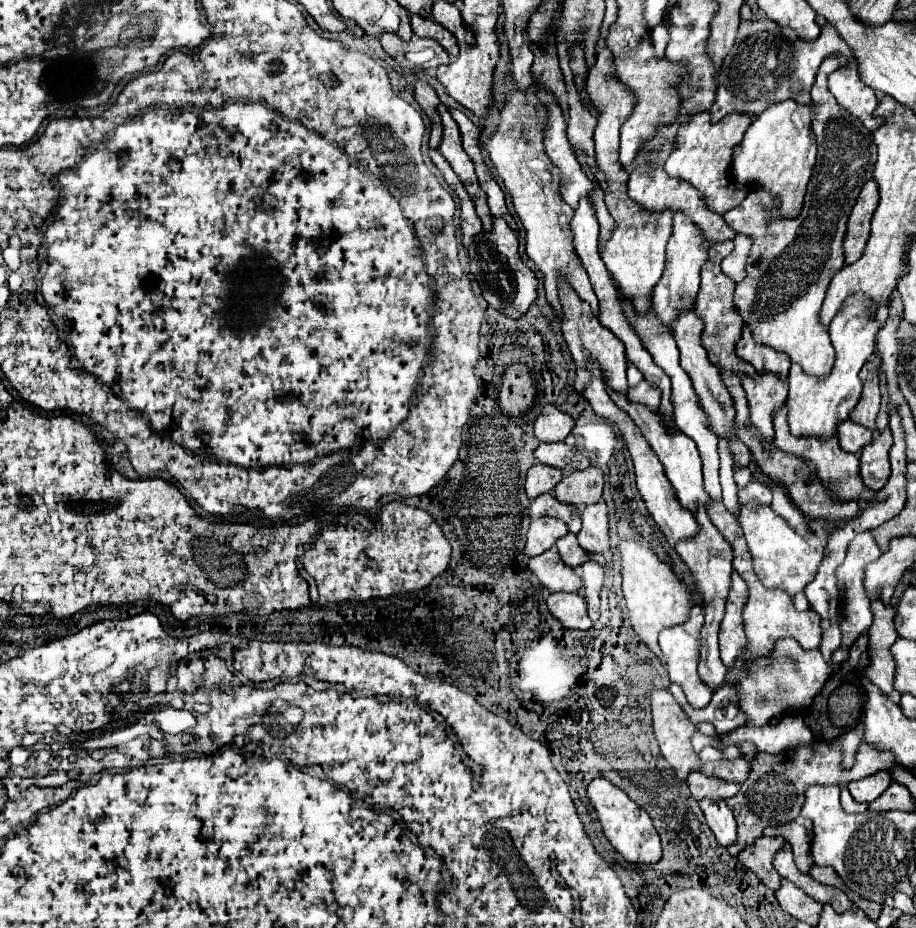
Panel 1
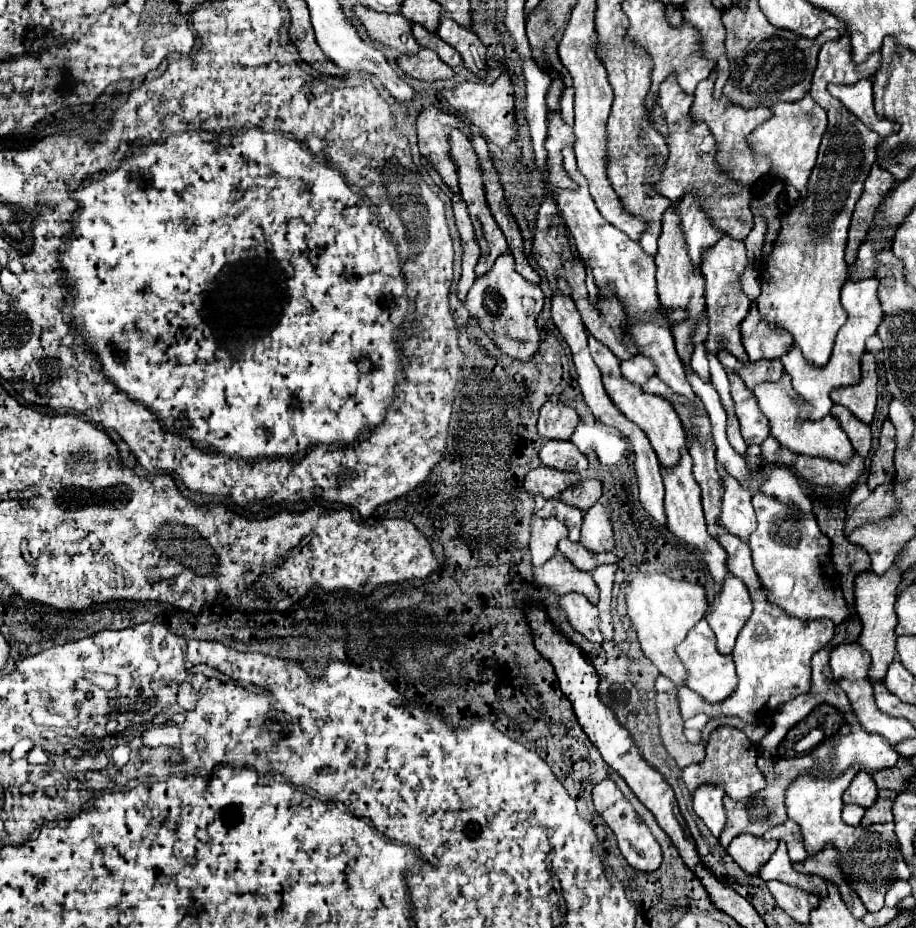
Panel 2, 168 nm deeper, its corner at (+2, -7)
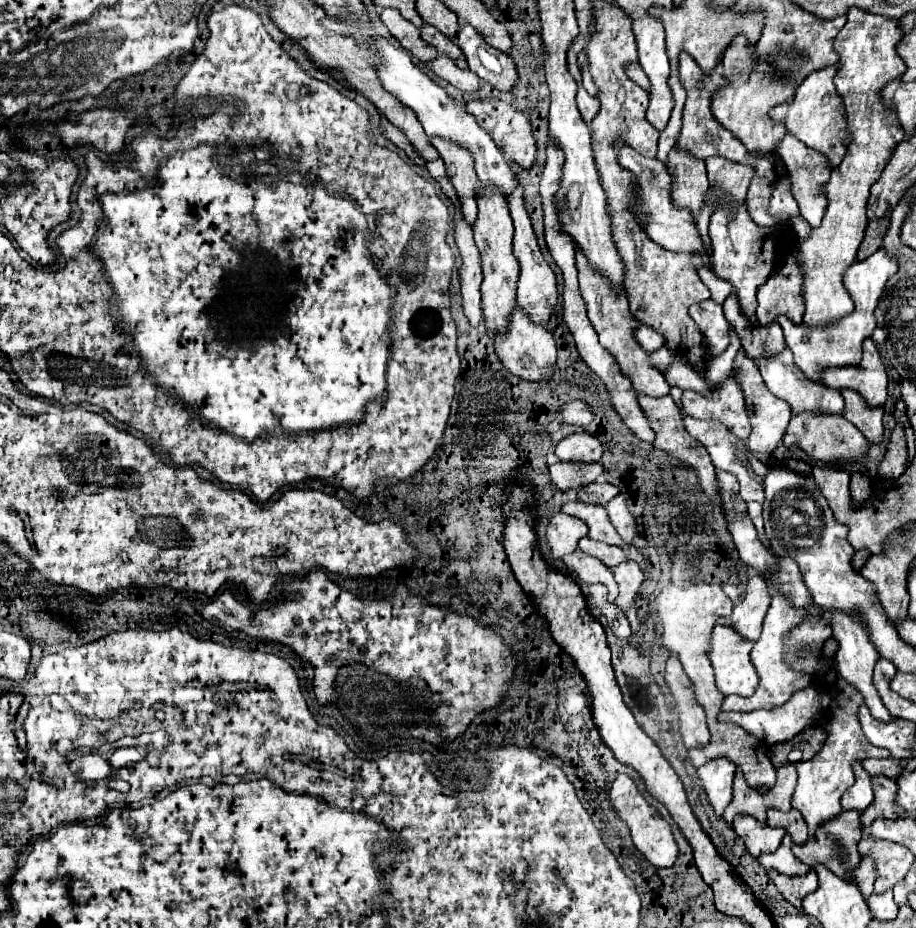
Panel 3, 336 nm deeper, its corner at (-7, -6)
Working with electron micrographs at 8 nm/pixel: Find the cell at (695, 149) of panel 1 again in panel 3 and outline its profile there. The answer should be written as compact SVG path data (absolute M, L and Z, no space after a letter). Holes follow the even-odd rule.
M736 37L732 45L726 49L722 67L724 67L724 79L728 81L722 89L714 91L712 95L712 115L732 133L736 139L744 143L744 147L750 153L772 157L776 153L776 147L780 139L784 139L786 129L782 123L774 123L768 117L768 111L780 103L786 103L794 95L794 87L784 81L770 75L768 67L760 65L758 69L752 69L752 53L754 47L748 47L744 37Z

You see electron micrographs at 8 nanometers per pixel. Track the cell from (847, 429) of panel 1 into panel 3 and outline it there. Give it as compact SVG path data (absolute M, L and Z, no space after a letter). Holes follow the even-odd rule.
M842 391L844 397L844 419L850 421L870 443L880 443L882 441L882 407L868 407L856 391Z

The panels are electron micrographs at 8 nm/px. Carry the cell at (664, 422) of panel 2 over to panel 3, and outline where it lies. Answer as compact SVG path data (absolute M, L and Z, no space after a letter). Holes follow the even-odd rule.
M576 251L576 267L578 267L578 281L580 281L580 295L586 303L586 311L588 311L588 319L592 323L592 327L596 329L598 337L600 337L600 345L610 351L616 359L616 363L620 365L622 373L632 381L632 387L636 391L636 395L648 395L648 397L664 397L670 393L670 385L666 383L664 375L660 371L656 371L654 367L650 367L648 363L648 353L644 353L636 339L632 337L632 331L640 325L630 309L628 309L628 301L626 295L616 295L608 283L596 273L592 271L592 267L588 267L588 261L584 259L584 255L580 251Z

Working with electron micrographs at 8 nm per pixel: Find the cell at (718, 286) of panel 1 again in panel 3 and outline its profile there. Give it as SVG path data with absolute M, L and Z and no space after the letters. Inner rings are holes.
M720 205L714 215L710 217L710 239L712 239L712 269L714 273L728 281L738 297L740 309L748 319L756 319L754 303L756 303L756 291L758 285L766 283L772 267L774 267L774 237L772 237L772 227L758 227L746 207L742 205L734 219L728 219L724 211L726 207Z

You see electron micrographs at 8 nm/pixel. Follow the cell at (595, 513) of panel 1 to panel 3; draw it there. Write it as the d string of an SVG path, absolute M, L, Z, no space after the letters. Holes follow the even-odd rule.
M616 495L616 497L614 497L612 501L608 501L604 507L606 507L608 517L610 517L610 521L614 523L618 535L622 537L622 541L624 541L624 543L630 543L632 537L634 537L634 531L636 531L636 523L634 523L632 515L628 513L624 495Z

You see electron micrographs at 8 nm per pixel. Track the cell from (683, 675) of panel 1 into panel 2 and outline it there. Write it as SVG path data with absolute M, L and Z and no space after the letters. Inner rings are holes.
M701 620L697 626L693 626L693 630L687 634L687 638L679 644L677 648L679 658L683 660L689 676L687 676L687 686L701 694L707 702L721 702L725 698L731 696L731 692L735 692L737 688L737 674L735 674L735 662L731 654L719 654L717 650L717 642L715 642L715 634L711 632L709 624L705 620Z

